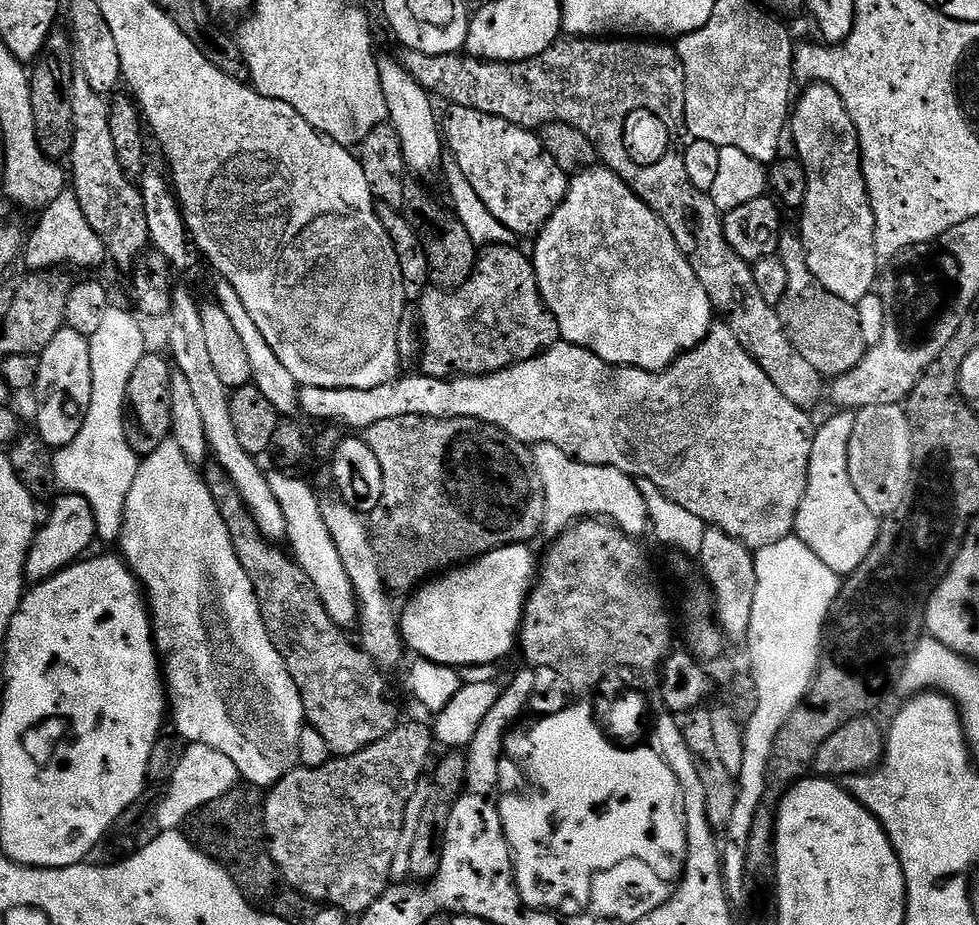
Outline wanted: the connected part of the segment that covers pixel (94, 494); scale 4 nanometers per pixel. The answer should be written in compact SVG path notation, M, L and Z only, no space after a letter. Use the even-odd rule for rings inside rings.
M112 306L106 318L102 318L96 333L88 337L92 379L90 410L86 410L86 422L82 422L78 438L59 449L52 462L57 485L64 492L73 492L90 502L90 510L94 510L96 535L101 541L119 541L124 525L126 498L140 469L141 457L130 446L124 429L127 386L138 362L142 361L146 353L144 328L139 322L135 311L127 312L124 308Z

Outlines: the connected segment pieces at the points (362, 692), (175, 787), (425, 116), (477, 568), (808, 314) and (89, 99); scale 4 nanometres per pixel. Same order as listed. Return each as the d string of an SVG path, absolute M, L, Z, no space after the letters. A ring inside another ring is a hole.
M209 463L202 472L208 484L210 494L218 506L218 514L222 514L222 522L226 522L226 530L230 530L230 542L234 542L234 554L238 554L238 562L242 562L242 570L250 574L250 582L254 586L254 594L258 598L258 606L262 614L262 622L286 666L290 670L290 678L300 691L304 718L307 727L318 730L330 746L333 757L349 756L361 752L366 746L386 738L398 727L396 708L388 701L388 684L384 681L385 673L355 643L348 641L349 633L340 628L330 614L326 614L326 606L322 606L322 598L318 590L314 590L314 582L306 578L306 574L296 565L296 561L287 551L284 552L273 541L267 540L258 530L258 522L250 514L242 494L234 486L234 482L224 473L222 466Z
M188 744L182 754L182 762L178 762L178 770L174 770L172 779L163 789L164 797L160 805L154 808L154 820L156 816L157 829L160 832L174 832L188 821L202 806L214 802L214 798L222 798L230 790L234 790L242 777L238 766L222 754L222 750L214 750L214 746L205 744Z
M381 55L379 57L380 62L380 81L382 82L382 94L386 94L386 106L388 107L388 120L392 125L396 127L396 133L398 134L398 138L402 142L402 150L404 151L404 160L407 162L409 169L413 173L416 172L420 176L424 176L427 174L427 172L432 172L435 170L435 168L439 169L441 167L442 161L445 159L446 156L446 145L442 139L442 124L441 121L438 119L438 112L436 116L436 108L432 103L434 103L433 97L429 94L428 91L425 90L424 87L420 85L420 83L415 80L415 78L406 71L405 68L403 68L402 65L399 64L395 59L392 60L388 56Z
M511 544L478 556L467 566L457 566L437 575L407 597L408 605L399 617L400 635L417 657L439 664L451 664L459 670L467 664L496 664L518 644L520 624L524 621L524 603L538 576L538 560L532 557L528 544Z
M781 235L778 249L780 261L788 271L788 289L778 306L782 326L798 354L825 378L853 372L862 362L869 345L862 336L862 322L856 305L830 294L808 268L808 255L799 235Z
M77 71L72 83L70 106L74 106L74 146L70 163L70 184L76 193L86 222L102 238L107 255L120 264L135 265L149 247L146 210L142 206L142 194L137 181L127 176L114 154L114 141L110 139L108 121L109 101L90 90L86 74Z

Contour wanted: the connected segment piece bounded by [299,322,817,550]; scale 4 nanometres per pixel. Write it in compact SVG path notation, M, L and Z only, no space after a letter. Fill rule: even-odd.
M726 322L713 323L712 329L706 334L706 338L696 348L684 352L670 365L664 372L651 372L641 368L630 368L623 364L608 364L602 358L598 358L593 352L587 352L584 348L579 348L573 344L559 343L540 355L530 358L526 362L514 365L513 368L504 368L501 372L491 372L485 376L453 376L450 380L439 380L430 378L423 374L416 376L401 375L392 380L389 384L374 386L370 390L354 390L353 388L319 388L310 386L300 388L299 411L305 412L308 416L313 416L319 422L331 422L333 425L341 425L345 429L363 430L374 426L374 422L386 422L386 418L402 418L403 416L429 416L430 418L478 418L482 422L490 422L490 426L498 426L510 434L510 438L518 438L522 443L535 446L538 444L549 443L556 446L566 454L572 456L574 460L582 463L593 464L598 467L613 467L622 473L635 478L649 479L670 499L676 502L683 509L690 510L698 518L713 528L719 528L730 538L736 539L751 550L759 550L766 546L774 546L782 542L787 536L793 535L796 527L796 515L798 506L802 506L802 498L806 494L806 482L808 481L808 471L810 470L810 450L814 442L814 434L817 425L812 424L812 420L805 409L794 406L790 398L785 398L782 390L766 378L762 366L750 355L742 345L740 340L734 338L734 330Z

